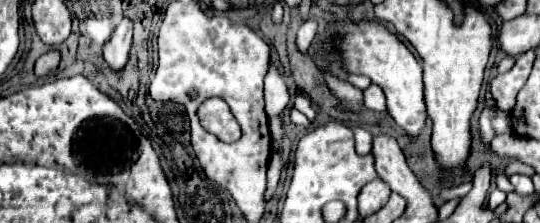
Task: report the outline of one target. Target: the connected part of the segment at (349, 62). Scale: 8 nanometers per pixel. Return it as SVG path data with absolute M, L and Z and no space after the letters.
M335 21L327 23L327 35L331 41L331 53L341 59L341 67L347 73L365 75L371 83L379 85L387 99L387 113L401 125L409 135L417 137L425 125L427 111L423 103L423 81L421 81L421 65L417 63L411 49L399 41L395 33L391 33L383 23L375 21Z

